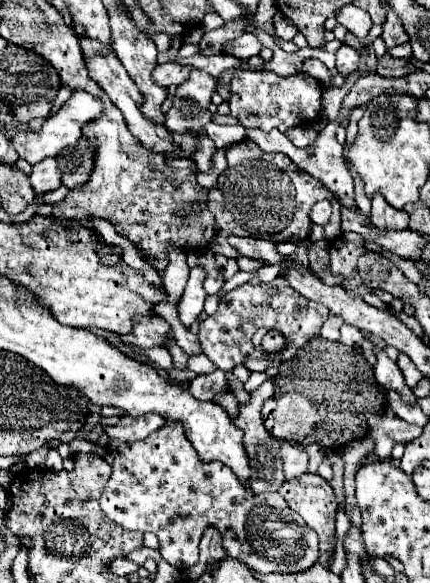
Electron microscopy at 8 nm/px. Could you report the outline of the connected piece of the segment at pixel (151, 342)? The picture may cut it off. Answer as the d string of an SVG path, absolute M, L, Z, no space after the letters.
M134 317L134 327L128 335L118 335L124 343L134 343L138 347L164 347L168 339L170 325L162 317Z

